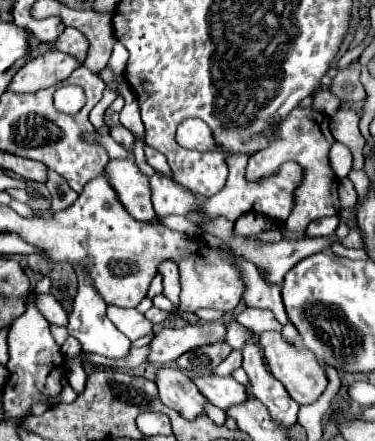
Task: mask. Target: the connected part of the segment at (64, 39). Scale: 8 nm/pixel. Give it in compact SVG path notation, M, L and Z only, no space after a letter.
M65 27L65 31L63 31L57 39L49 41L49 43L51 43L55 49L59 49L59 51L65 51L65 53L77 57L79 63L85 63L85 57L87 57L87 53L89 53L89 49L87 49L87 39L85 39L77 29L73 29L73 27Z

